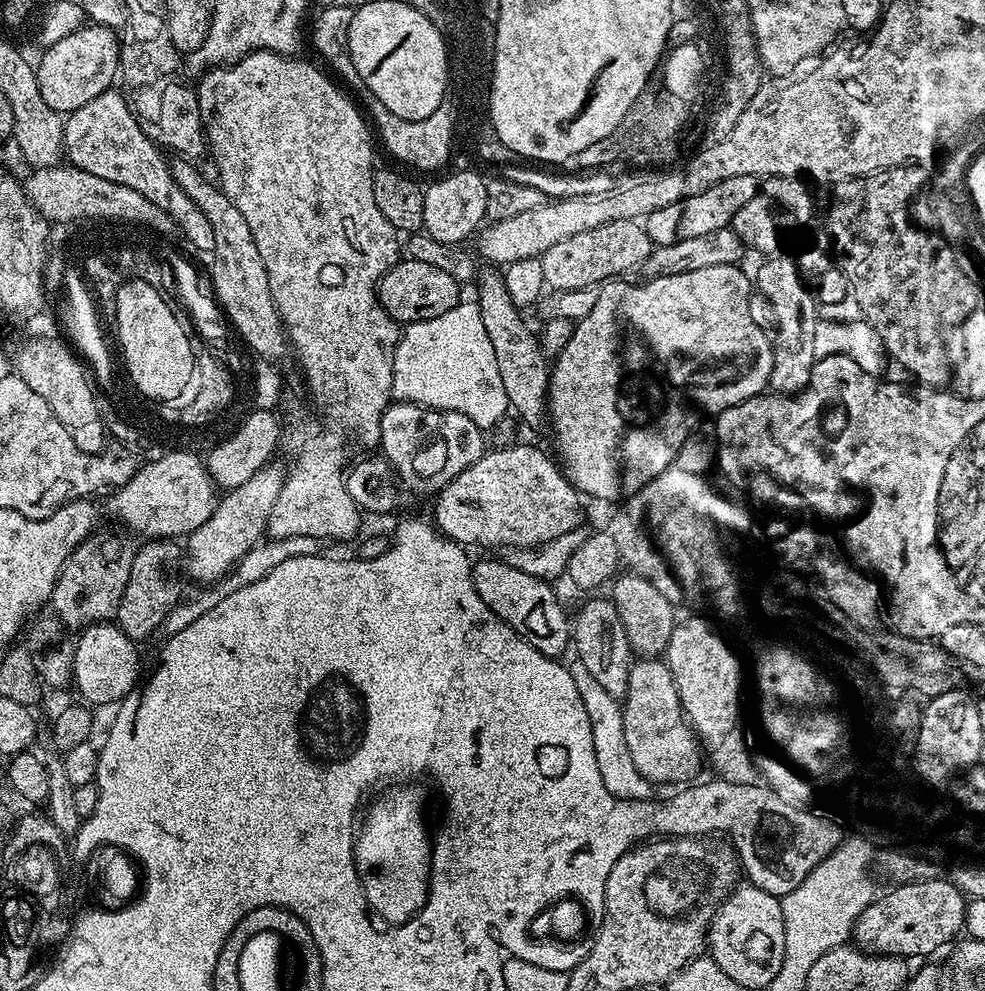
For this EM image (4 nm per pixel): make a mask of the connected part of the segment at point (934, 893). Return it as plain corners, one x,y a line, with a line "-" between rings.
936,879
901,883
885,900
873,902
856,923
855,947
877,956
913,958
928,956
943,944
951,945
955,936
964,932
966,897
951,879

